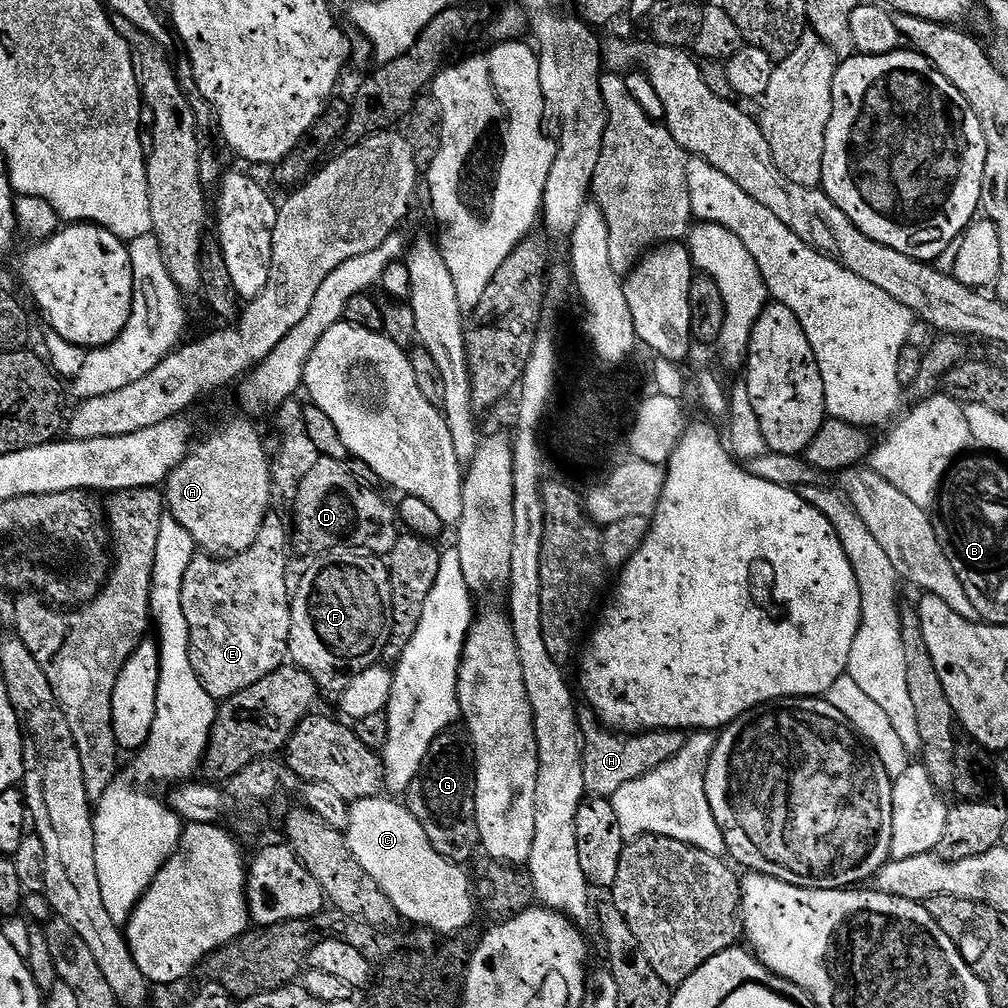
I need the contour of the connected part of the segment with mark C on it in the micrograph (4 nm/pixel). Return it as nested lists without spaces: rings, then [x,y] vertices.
[[[384,794],[351,801],[348,805],[346,837],[350,854],[381,887],[382,893],[386,894],[386,898],[396,908],[397,917],[404,919],[405,916],[410,923],[416,924],[415,926],[445,934],[460,934],[456,932],[462,931],[471,922],[472,888],[468,885],[467,874],[463,872],[465,869],[453,861],[448,861],[435,850],[426,836],[426,830],[404,802]]]

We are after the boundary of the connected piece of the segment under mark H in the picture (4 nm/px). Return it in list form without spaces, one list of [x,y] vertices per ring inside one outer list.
[[[595,712],[579,713],[584,738],[584,787],[592,796],[610,798],[626,782],[642,778],[650,770],[670,762],[682,750],[686,736],[680,730],[649,730],[639,734],[617,734],[600,723]]]

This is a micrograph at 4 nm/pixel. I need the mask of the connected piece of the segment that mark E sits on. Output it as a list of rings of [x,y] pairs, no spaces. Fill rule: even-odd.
[[[269,514],[264,518],[264,524],[258,530],[258,538],[244,552],[237,552],[227,558],[217,558],[211,554],[197,554],[190,562],[186,570],[186,578],[182,578],[182,614],[186,614],[186,626],[190,626],[190,666],[194,666],[194,674],[202,682],[206,694],[210,694],[213,700],[223,702],[246,690],[247,687],[259,682],[279,666],[285,663],[288,656],[288,639],[290,638],[290,584],[288,588],[288,568],[284,565],[284,551],[290,544],[290,532],[284,529],[284,520],[275,514]]]

